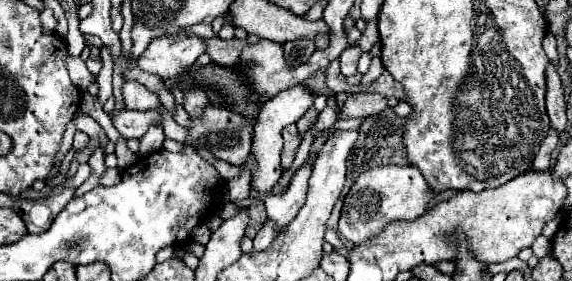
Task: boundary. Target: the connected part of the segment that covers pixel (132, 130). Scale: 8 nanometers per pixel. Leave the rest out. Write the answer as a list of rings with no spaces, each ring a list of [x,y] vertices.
[[[121,110],[113,118],[115,128],[121,132],[123,138],[143,138],[143,134],[151,126],[161,126],[161,112],[135,112],[135,110]]]

